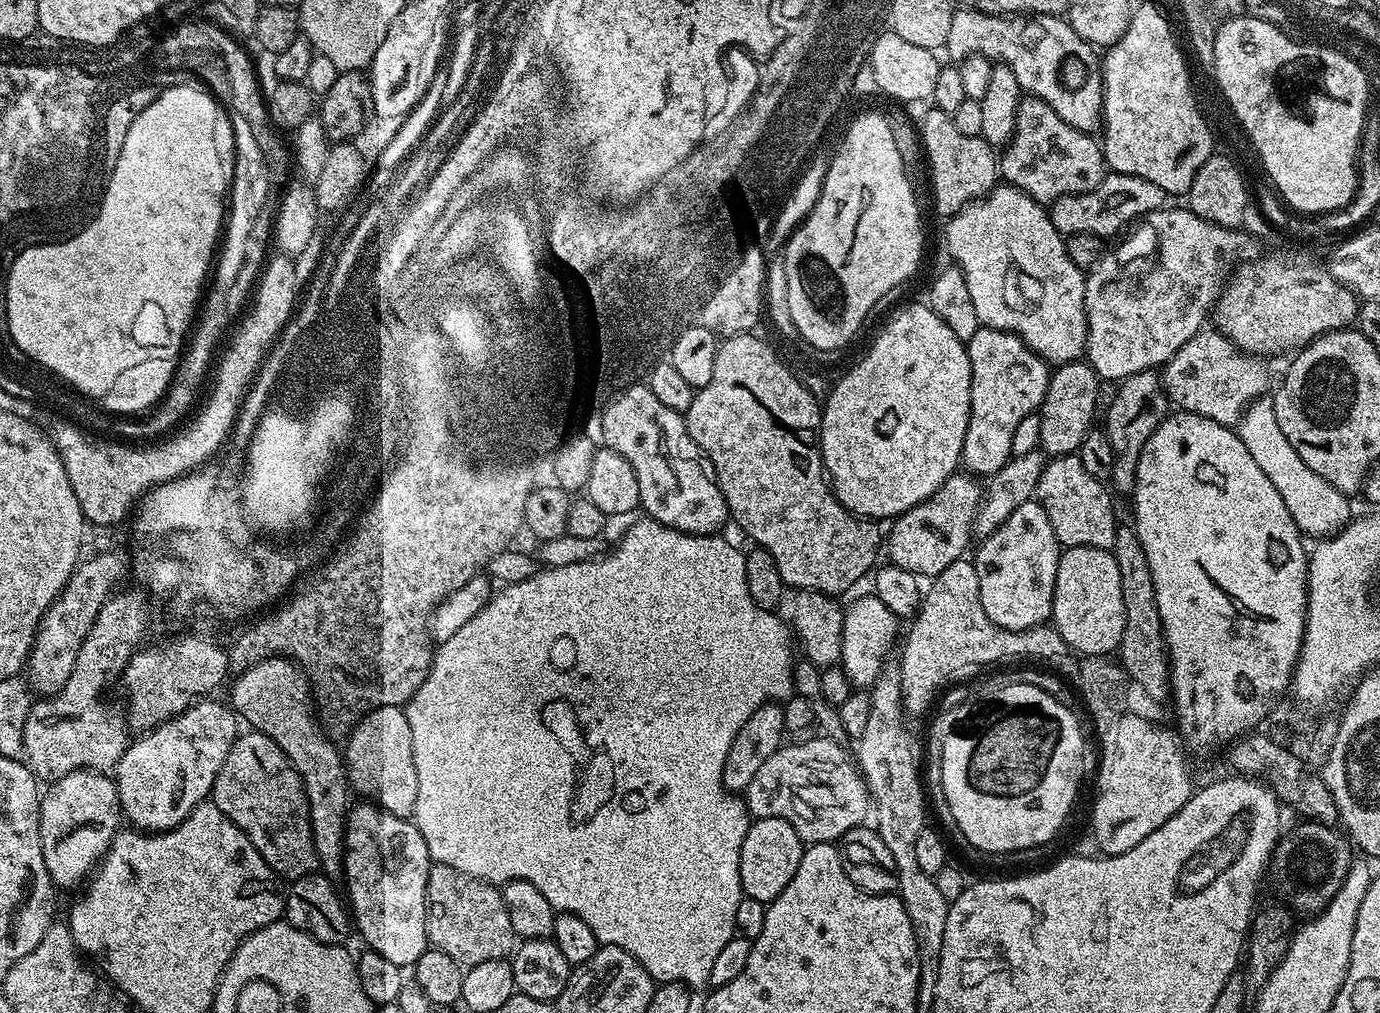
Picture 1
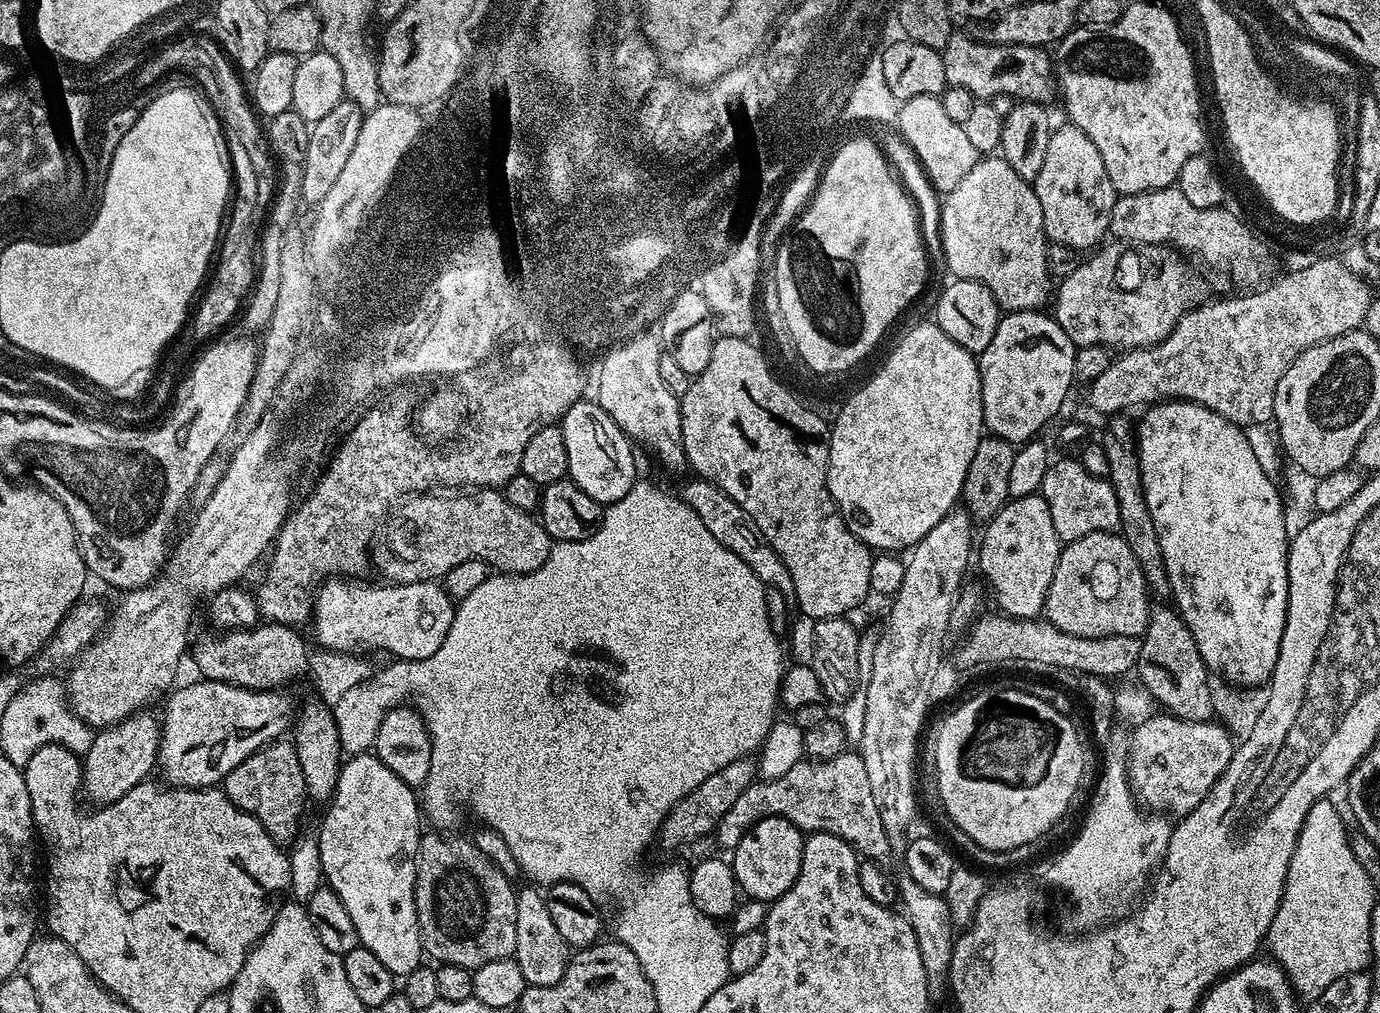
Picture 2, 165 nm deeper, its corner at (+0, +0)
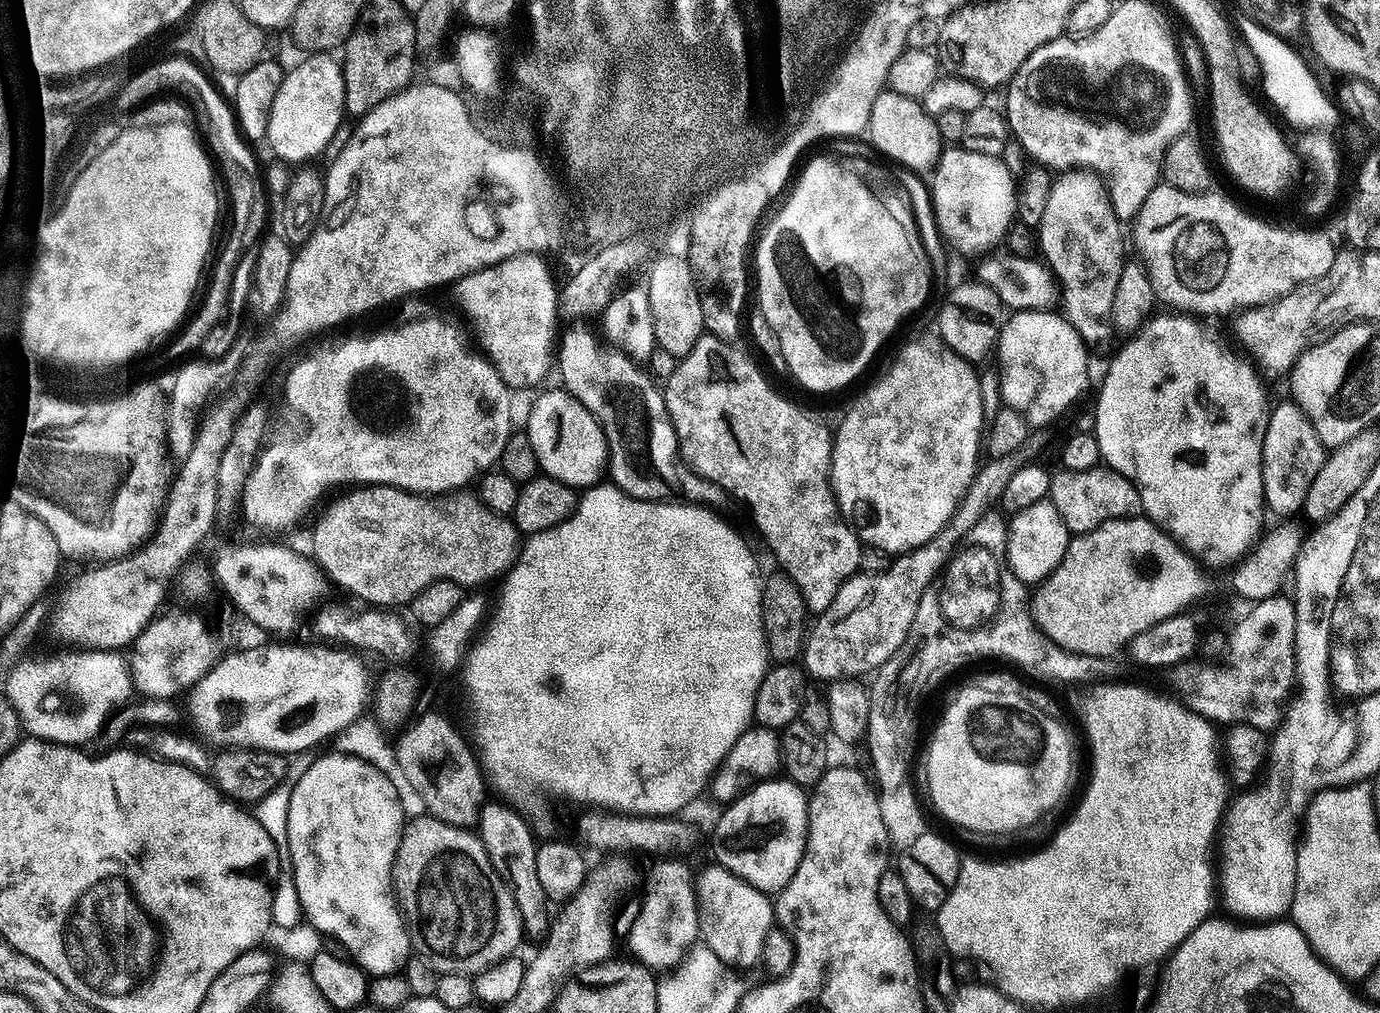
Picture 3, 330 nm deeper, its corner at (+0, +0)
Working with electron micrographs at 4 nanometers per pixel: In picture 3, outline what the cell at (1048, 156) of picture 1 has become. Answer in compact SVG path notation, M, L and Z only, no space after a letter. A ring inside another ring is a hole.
M1073 168L1061 171L1053 179L1049 197L1046 198L1046 210L1038 227L1038 250L1043 263L1051 268L1053 276L1056 277L1064 319L1070 322L1070 326L1074 326L1074 330L1088 346L1104 344L1114 334L1112 326L1114 290L1118 290L1118 278L1122 278L1122 270L1126 263L1124 257L1126 232L1120 228L1123 228L1122 221L1114 214L1108 187L1095 172L1086 168Z

